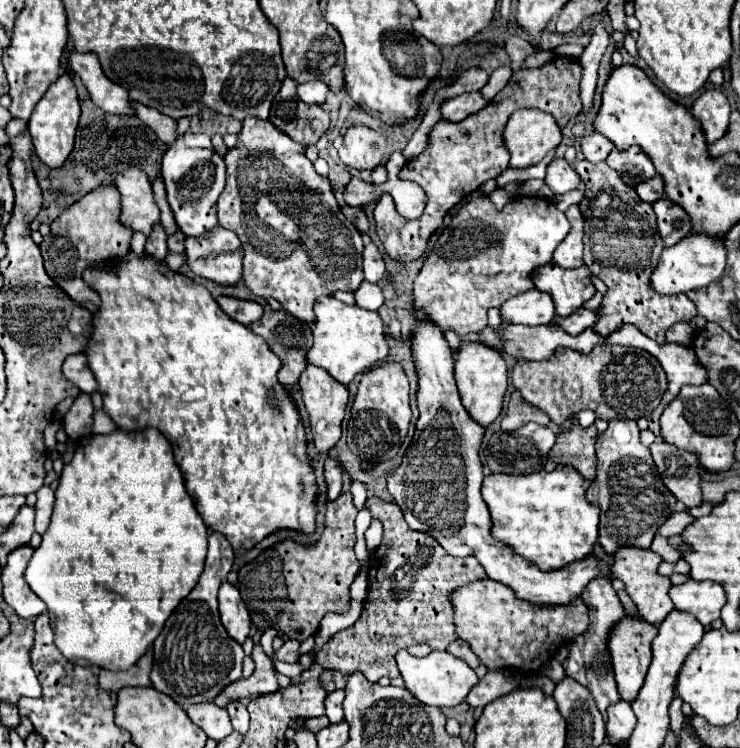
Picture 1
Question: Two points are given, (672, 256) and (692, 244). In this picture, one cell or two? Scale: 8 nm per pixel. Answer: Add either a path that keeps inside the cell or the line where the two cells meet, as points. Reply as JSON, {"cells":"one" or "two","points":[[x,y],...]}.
{"cells":"one","points":[[682,250]]}

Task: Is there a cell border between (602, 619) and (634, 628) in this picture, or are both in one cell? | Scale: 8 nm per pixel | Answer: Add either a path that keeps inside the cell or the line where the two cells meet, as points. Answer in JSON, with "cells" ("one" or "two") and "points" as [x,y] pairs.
{"cells":"two","points":[[621,700],[608,642],[612,635],[613,627],[616,627],[626,615]]}

